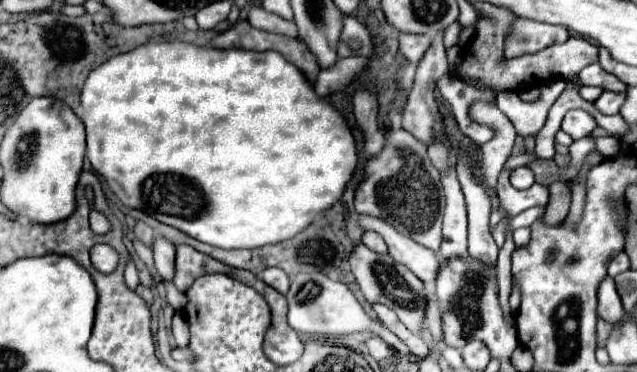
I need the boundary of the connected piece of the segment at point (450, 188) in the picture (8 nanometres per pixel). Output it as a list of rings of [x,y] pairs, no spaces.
[[[453,167],[447,173],[441,173],[441,183],[445,189],[447,207],[443,217],[443,243],[439,255],[443,259],[457,257],[457,255],[465,257],[467,255],[467,211],[465,211],[463,191]]]

